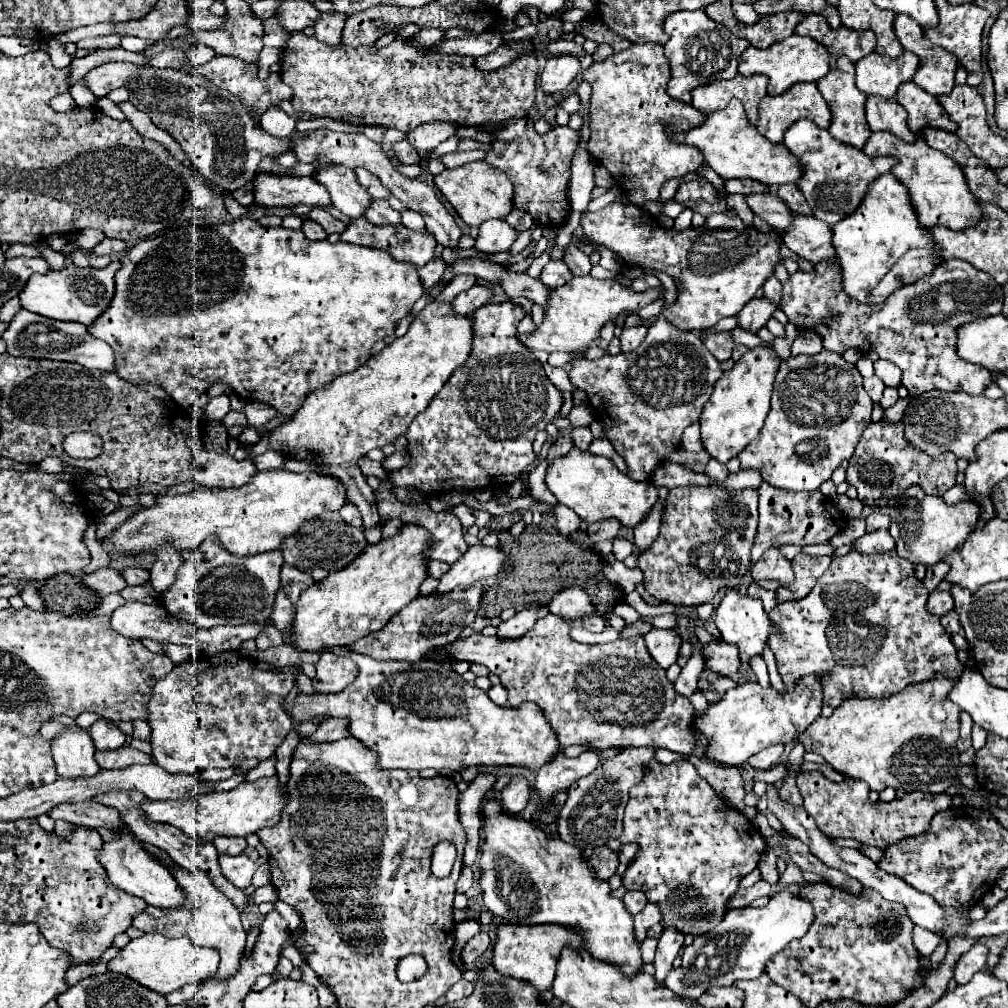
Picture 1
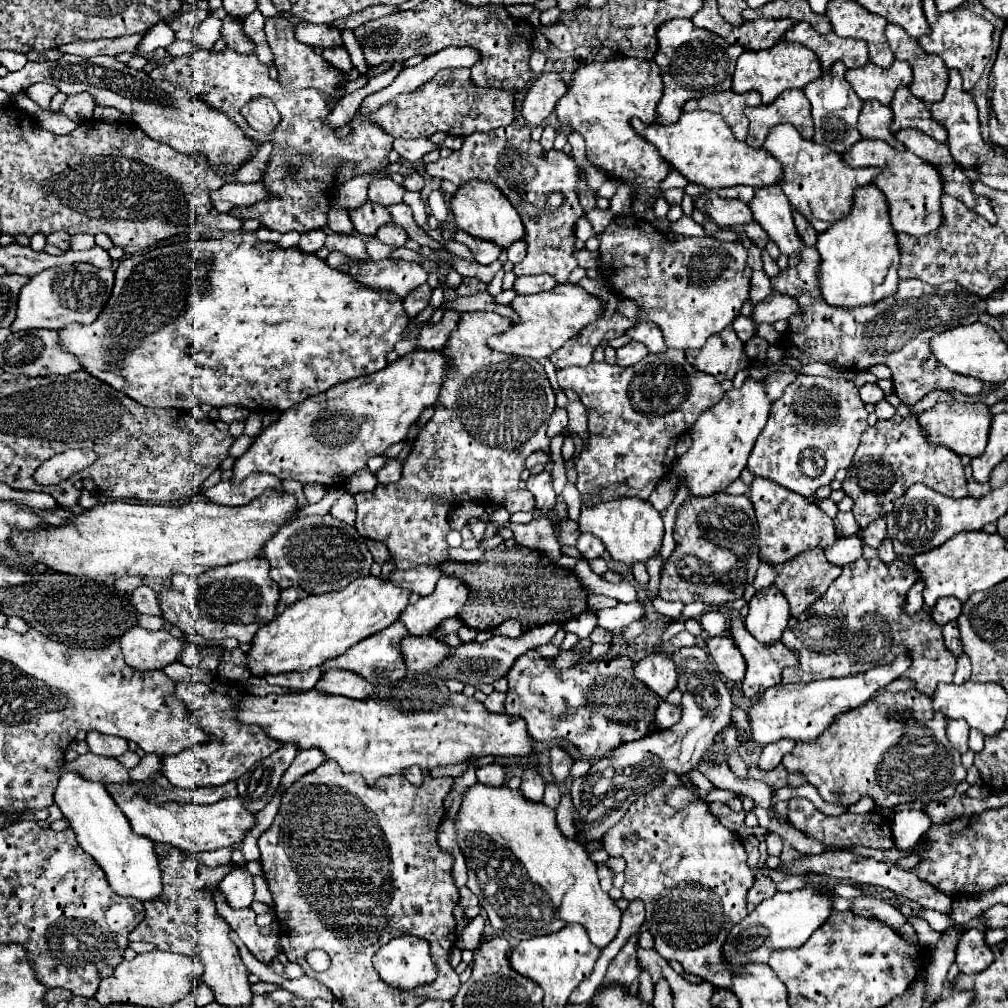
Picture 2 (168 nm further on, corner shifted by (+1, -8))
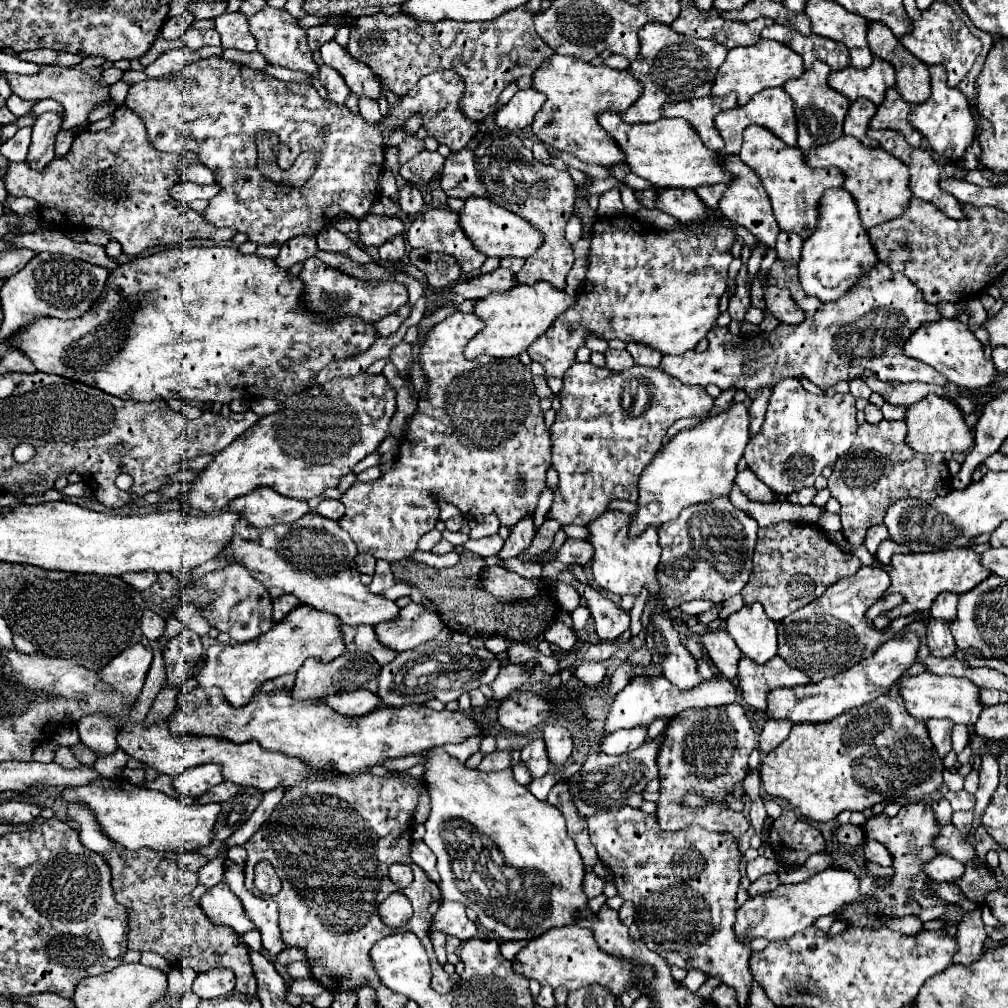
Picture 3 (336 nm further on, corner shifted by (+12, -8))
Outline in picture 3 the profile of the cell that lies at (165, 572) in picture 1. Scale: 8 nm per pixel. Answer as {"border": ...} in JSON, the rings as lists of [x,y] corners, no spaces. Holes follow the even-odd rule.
{"border":[[[184,628],[182,634],[172,638],[164,646],[164,668],[166,668],[166,686],[180,688],[194,672],[196,664],[202,658],[202,642],[196,632]]]}

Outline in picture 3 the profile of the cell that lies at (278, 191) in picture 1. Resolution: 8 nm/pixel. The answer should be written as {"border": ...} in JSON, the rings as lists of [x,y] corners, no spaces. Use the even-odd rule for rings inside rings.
{"border":[[[178,182],[170,188],[170,196],[182,204],[190,204],[192,200],[210,200],[218,192],[220,192],[220,188],[216,184],[200,186],[200,184],[192,184],[192,182]]]}

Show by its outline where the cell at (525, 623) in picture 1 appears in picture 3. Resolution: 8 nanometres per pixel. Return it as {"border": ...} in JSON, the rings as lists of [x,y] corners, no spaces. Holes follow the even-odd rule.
{"border":[[[428,640],[408,652],[400,652],[396,660],[382,666],[378,698],[384,706],[400,708],[408,704],[424,704],[432,698],[440,702],[458,700],[464,692],[480,688],[484,684],[492,684],[498,676],[500,662],[488,648],[474,650],[470,644],[458,644],[454,640]]]}

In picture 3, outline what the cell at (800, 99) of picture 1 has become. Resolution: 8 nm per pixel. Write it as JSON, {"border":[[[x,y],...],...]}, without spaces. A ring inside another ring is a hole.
{"border":[[[770,88],[770,90],[764,90],[764,92],[758,92],[756,96],[752,96],[752,100],[746,104],[746,106],[738,106],[738,108],[732,108],[732,110],[724,110],[724,112],[718,112],[716,114],[716,120],[714,120],[726,148],[724,152],[726,154],[738,154],[740,150],[740,144],[742,144],[742,132],[746,126],[764,126],[768,128],[774,136],[778,136],[784,144],[788,146],[796,146],[796,116],[794,116],[794,102],[792,98],[782,90],[782,88]]]}

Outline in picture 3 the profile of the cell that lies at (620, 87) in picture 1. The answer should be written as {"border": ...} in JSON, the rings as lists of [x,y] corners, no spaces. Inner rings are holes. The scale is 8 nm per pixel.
{"border":[[[554,54],[532,74],[532,88],[546,96],[544,106],[532,122],[532,132],[542,144],[574,154],[576,158],[590,164],[612,166],[624,162],[624,152],[604,132],[604,128],[600,128],[596,114],[604,110],[620,114],[640,98],[642,84],[628,70],[592,66],[574,56]]]}

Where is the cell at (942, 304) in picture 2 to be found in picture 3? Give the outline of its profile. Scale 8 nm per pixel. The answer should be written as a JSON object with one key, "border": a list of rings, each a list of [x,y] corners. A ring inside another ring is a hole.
{"border":[[[780,260],[774,262],[766,280],[768,284],[778,284],[792,292],[794,302],[806,314],[802,324],[778,324],[772,332],[760,332],[756,336],[736,336],[728,326],[714,326],[708,332],[708,350],[688,350],[682,356],[664,356],[660,364],[662,370],[682,384],[716,384],[720,390],[744,390],[752,398],[750,434],[760,432],[772,386],[782,378],[806,378],[822,390],[840,380],[854,380],[862,376],[864,370],[872,370],[884,382],[926,382],[938,386],[946,382],[934,368],[928,368],[928,364],[920,364],[920,360],[912,360],[902,352],[908,336],[916,328],[942,318],[936,306],[928,304],[922,298],[922,292],[904,274],[896,274],[886,264],[878,262],[876,268],[868,270],[856,286],[836,300],[836,304],[820,304],[820,300],[804,294],[796,266],[784,268],[784,262]]]}

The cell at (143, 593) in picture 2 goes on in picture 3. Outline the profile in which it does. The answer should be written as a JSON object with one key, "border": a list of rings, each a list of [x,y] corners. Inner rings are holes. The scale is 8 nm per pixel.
{"border":[[[146,610],[142,616],[142,632],[148,640],[160,640],[166,630],[166,620],[160,618],[156,612]]]}

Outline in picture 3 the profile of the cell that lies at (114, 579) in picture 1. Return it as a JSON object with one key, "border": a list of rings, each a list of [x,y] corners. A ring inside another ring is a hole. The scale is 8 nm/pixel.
{"border":[[[126,572],[124,576],[122,576],[130,586],[134,586],[136,590],[146,590],[146,588],[150,588],[154,582],[156,582],[156,578],[158,578],[158,574],[156,572]]]}

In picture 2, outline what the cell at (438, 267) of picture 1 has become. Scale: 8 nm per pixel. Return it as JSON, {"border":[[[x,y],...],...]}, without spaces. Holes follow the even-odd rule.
{"border":[[[427,282],[421,284],[421,288],[415,288],[415,292],[409,292],[403,300],[405,308],[407,308],[407,314],[411,318],[417,316],[429,304],[429,298],[431,298],[431,286]]]}

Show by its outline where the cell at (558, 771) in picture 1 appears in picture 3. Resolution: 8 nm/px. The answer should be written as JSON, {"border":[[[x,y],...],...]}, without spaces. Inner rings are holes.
{"border":[[[544,726],[544,740],[548,748],[548,756],[554,764],[564,764],[572,752],[572,734],[566,726]]]}

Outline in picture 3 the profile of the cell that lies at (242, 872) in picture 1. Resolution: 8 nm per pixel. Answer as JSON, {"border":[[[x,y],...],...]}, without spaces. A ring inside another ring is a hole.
{"border":[[[216,884],[210,888],[198,902],[202,912],[208,916],[210,922],[232,928],[238,936],[244,936],[246,932],[254,930],[256,926],[250,922],[250,918],[244,912],[244,906],[240,898],[224,884]]]}

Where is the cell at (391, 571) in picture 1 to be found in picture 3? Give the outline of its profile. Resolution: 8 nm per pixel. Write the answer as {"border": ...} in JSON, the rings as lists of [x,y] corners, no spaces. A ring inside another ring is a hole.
{"border":[[[312,606],[294,608],[282,622],[276,622],[270,632],[250,640],[248,644],[212,644],[196,672],[200,688],[220,688],[226,702],[234,708],[248,704],[254,692],[266,682],[284,674],[294,674],[308,658],[330,662],[344,652],[340,620],[332,614],[314,610]]]}

